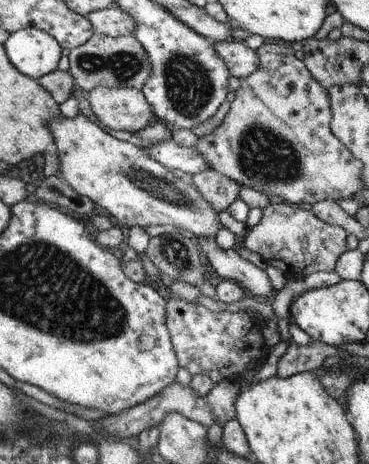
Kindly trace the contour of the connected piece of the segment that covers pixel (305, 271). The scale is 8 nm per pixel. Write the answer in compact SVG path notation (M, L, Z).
M271 202L268 207L263 209L260 222L249 228L244 238L240 240L240 249L262 265L273 265L280 268L288 279L300 279L314 272L332 272L340 255L348 250L346 237L348 237L347 231L344 231L340 226L324 223L314 215L310 207Z

